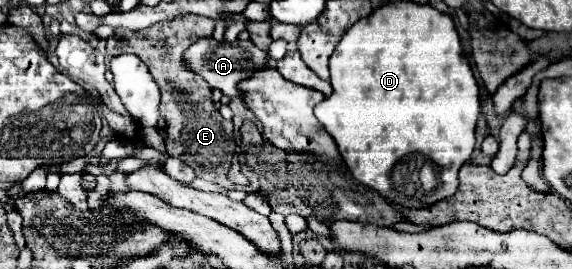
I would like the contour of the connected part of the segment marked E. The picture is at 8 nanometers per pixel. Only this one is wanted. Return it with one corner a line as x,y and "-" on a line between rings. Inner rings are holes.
183,16
175,18
171,22
159,22
145,30
137,32
125,32
119,34
119,28
115,30
115,36
107,40
109,54
119,52
133,52
137,54
149,68
151,76
159,84
161,90
161,104
159,104
159,124
157,130
165,138
167,152
173,158
179,158
181,162
189,164
195,174
207,182
215,182
223,186
225,190
235,188
233,182
229,182
227,172
231,170
231,160
235,154
235,138
233,138
233,122
221,118
221,114
213,108
209,86
203,84
203,80
197,74
191,74
191,70
183,70
183,50
195,42
195,38
213,34
215,22
205,16
-
117,36
127,38
125,46
119,46
115,40

